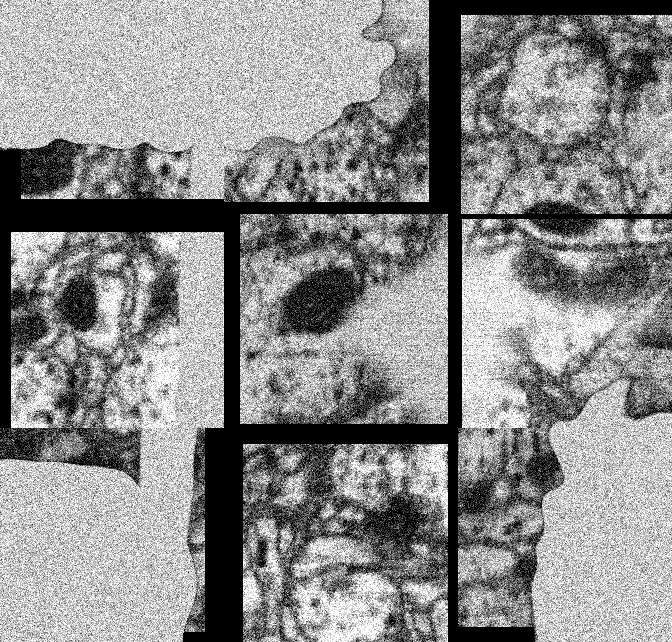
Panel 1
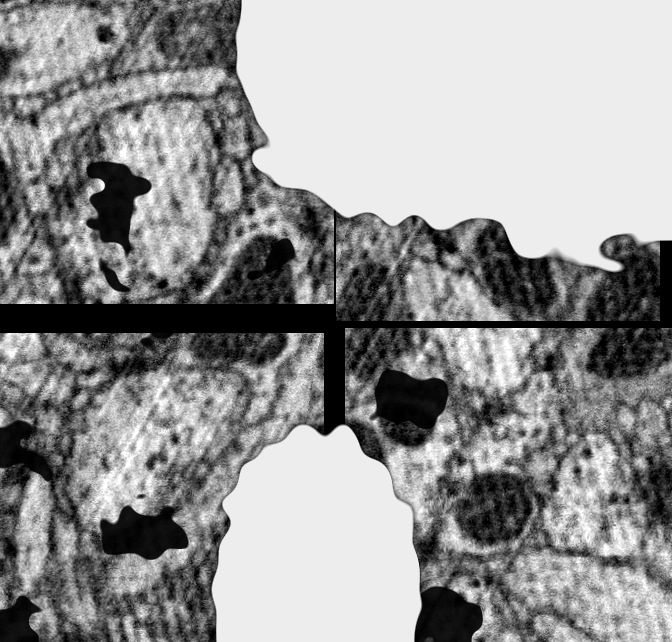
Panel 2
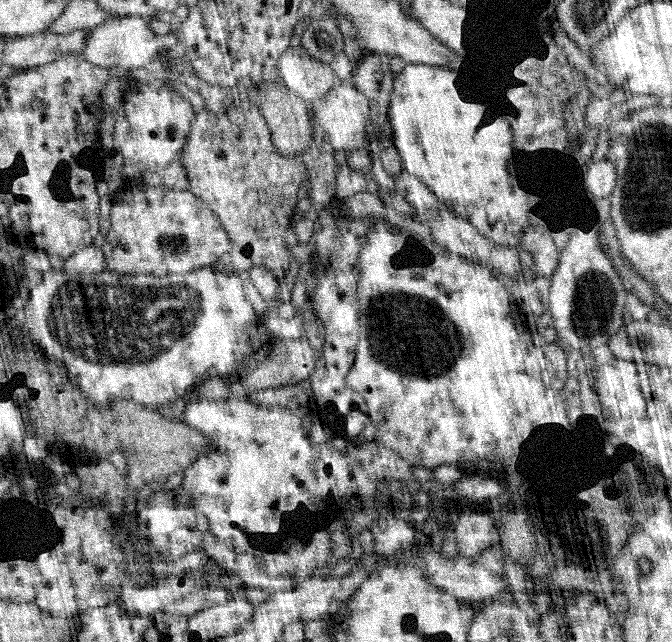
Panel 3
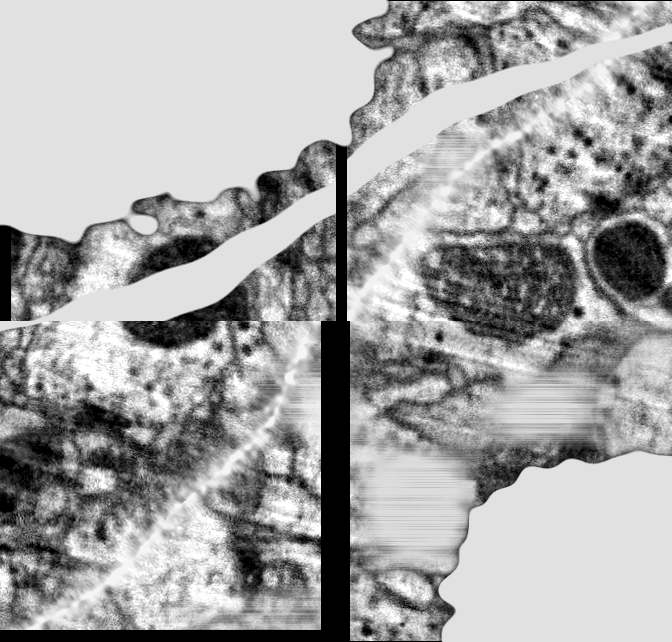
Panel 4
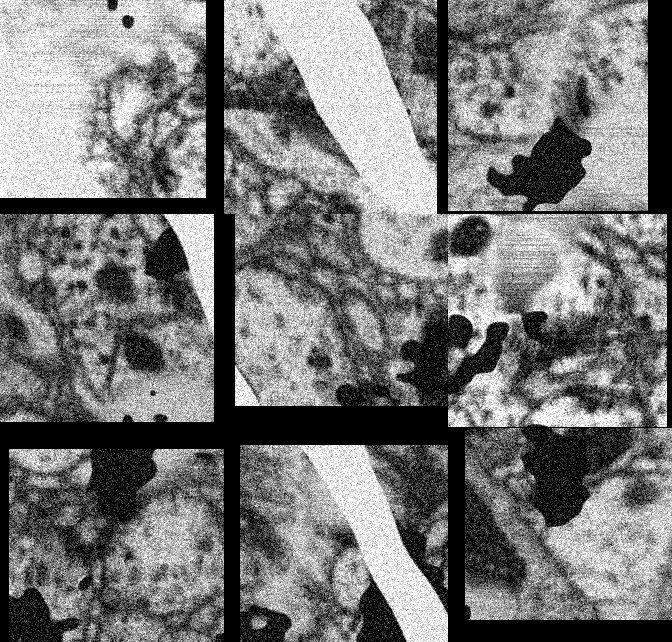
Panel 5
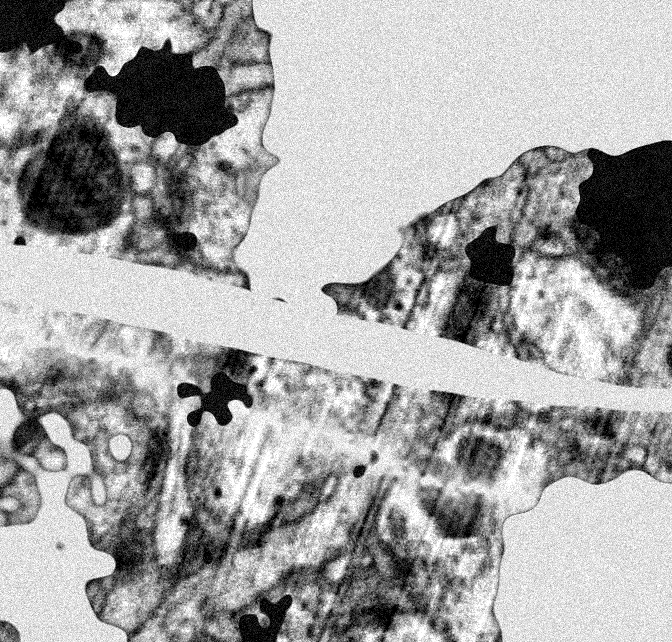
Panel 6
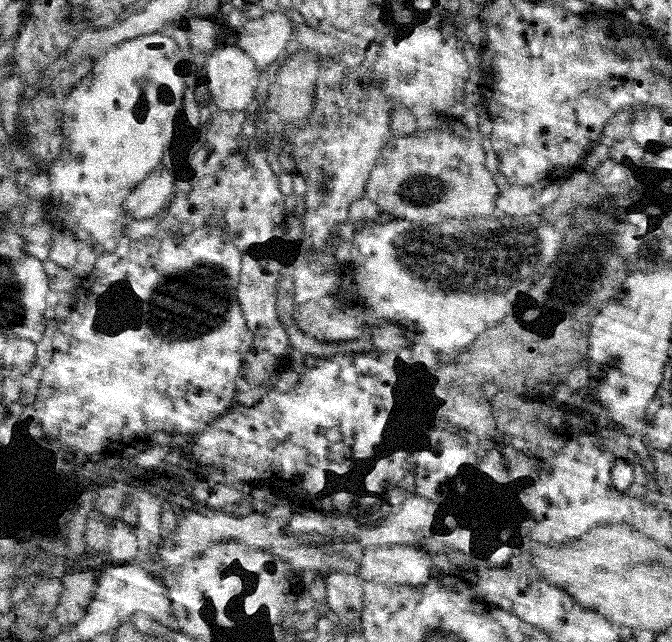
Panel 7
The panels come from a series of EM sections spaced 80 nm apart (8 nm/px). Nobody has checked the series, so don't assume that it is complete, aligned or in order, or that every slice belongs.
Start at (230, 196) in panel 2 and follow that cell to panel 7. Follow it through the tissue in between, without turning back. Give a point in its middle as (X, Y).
(153, 195)

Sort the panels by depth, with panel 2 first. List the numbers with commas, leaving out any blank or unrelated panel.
2, 6, 5, 1, 7, 3, 4

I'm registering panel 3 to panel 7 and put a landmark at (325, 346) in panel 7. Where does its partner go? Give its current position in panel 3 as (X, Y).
(279, 391)

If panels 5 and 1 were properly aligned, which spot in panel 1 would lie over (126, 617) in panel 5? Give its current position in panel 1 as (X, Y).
(593, 146)

